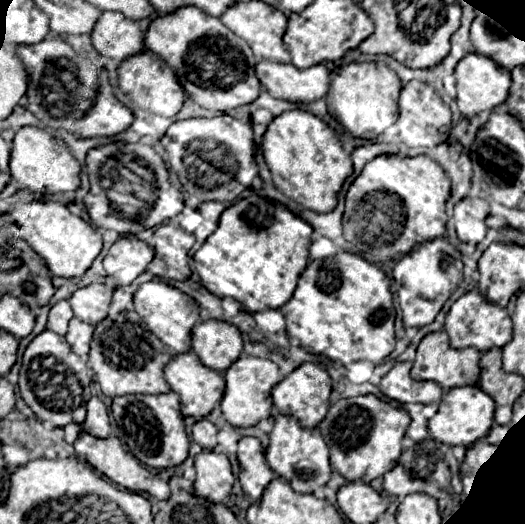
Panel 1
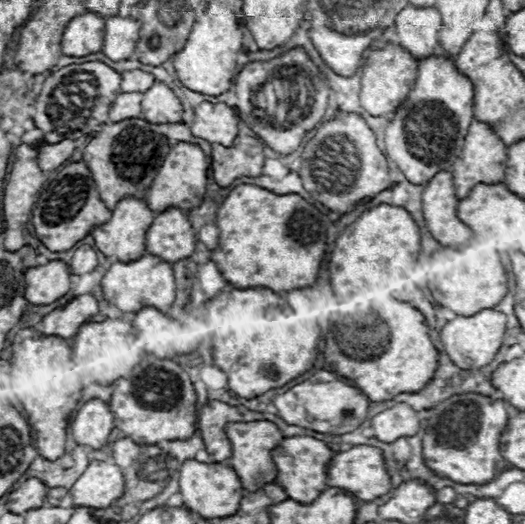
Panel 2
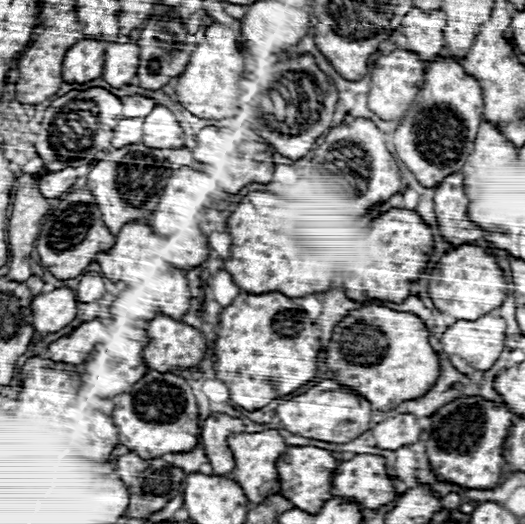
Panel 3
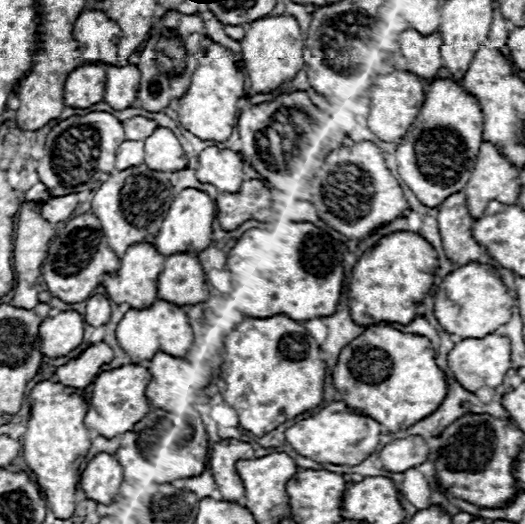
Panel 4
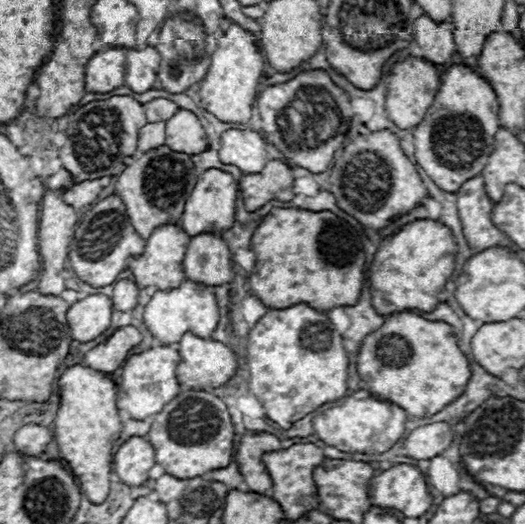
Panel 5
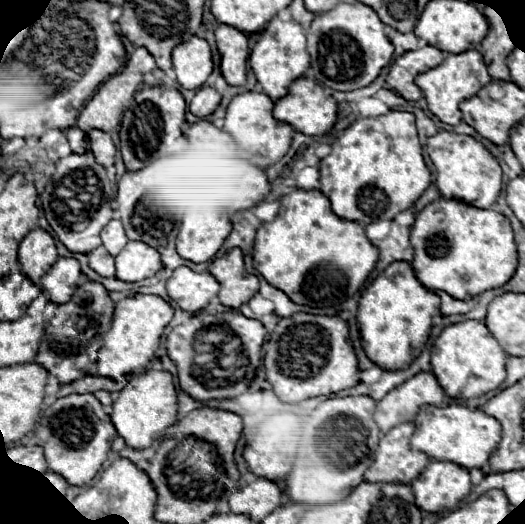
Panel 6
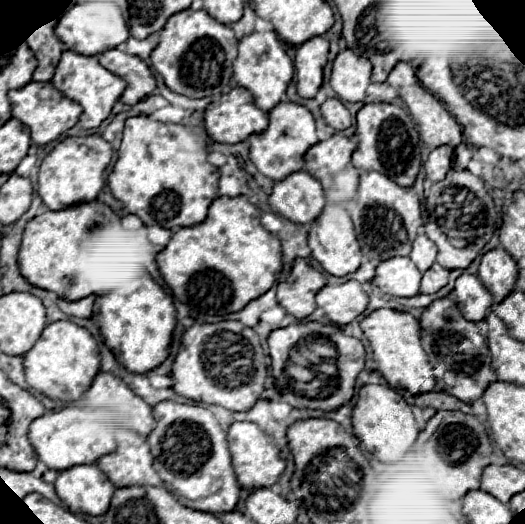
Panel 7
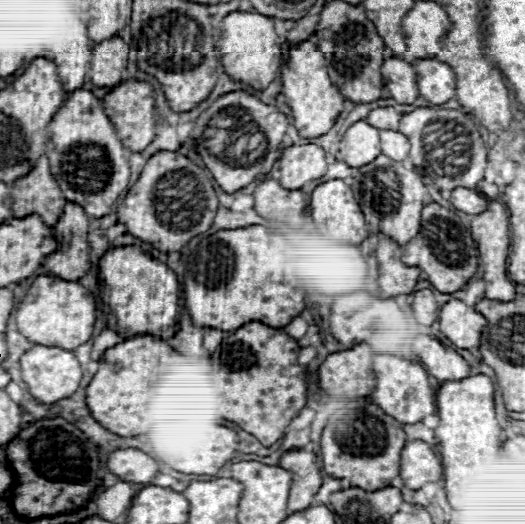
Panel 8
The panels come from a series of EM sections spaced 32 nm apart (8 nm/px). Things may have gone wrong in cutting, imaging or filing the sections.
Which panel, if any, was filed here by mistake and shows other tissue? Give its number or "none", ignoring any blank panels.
none

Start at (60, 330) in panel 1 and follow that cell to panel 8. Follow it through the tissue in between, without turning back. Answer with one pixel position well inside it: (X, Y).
(388, 118)

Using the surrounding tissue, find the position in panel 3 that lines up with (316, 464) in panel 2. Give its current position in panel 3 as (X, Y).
(321, 473)

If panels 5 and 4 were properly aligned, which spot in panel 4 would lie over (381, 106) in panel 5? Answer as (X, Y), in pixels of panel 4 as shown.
(364, 119)

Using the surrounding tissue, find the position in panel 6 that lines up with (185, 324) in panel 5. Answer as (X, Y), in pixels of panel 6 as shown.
(267, 122)

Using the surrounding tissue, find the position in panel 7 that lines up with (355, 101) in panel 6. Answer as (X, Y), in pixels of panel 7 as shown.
(185, 108)

